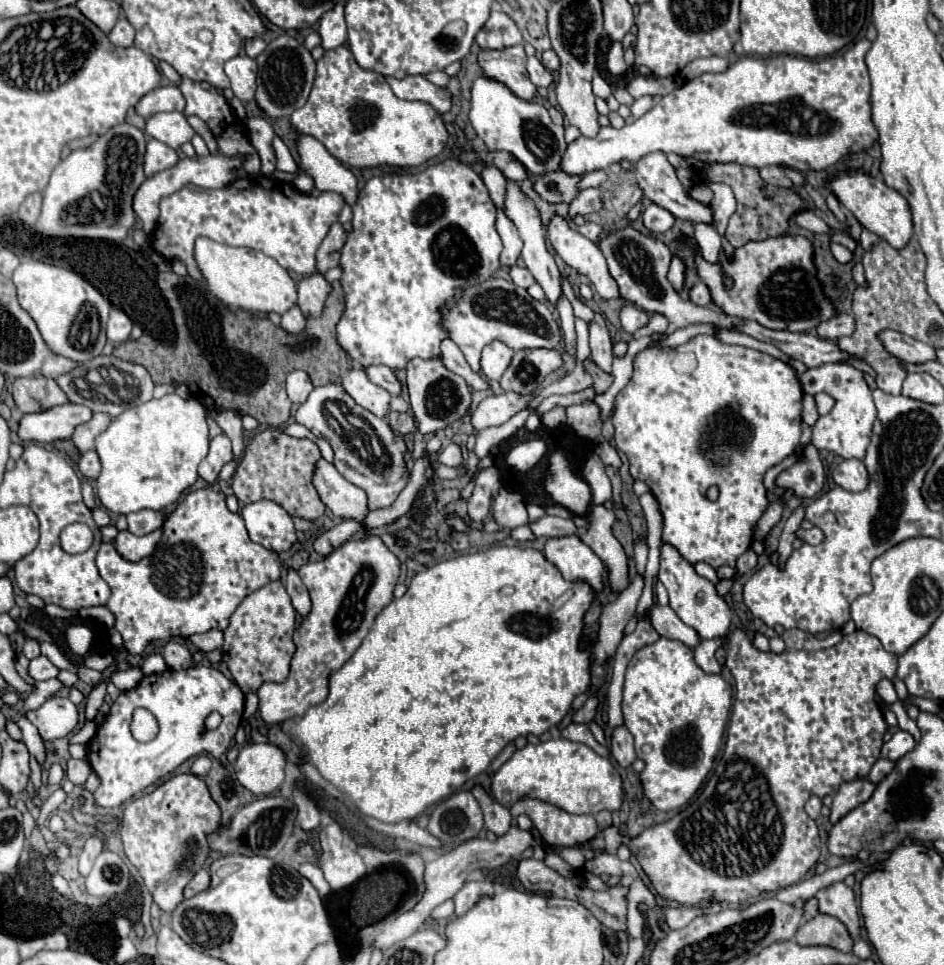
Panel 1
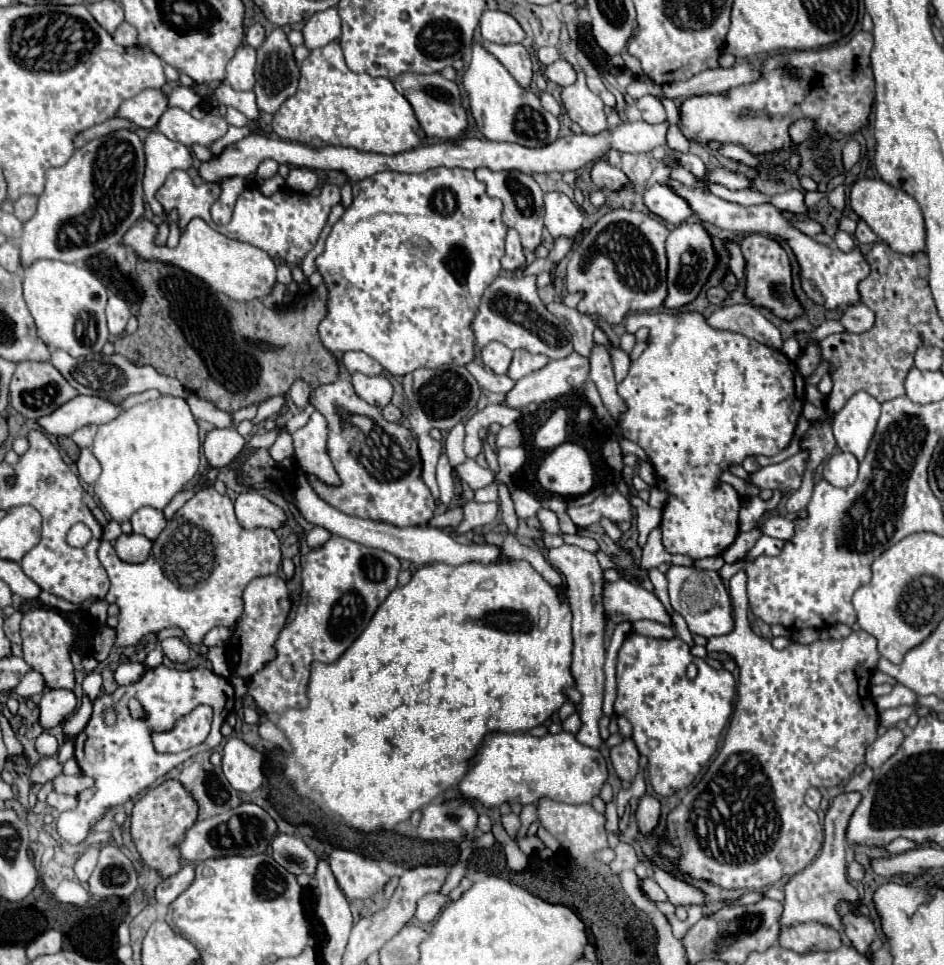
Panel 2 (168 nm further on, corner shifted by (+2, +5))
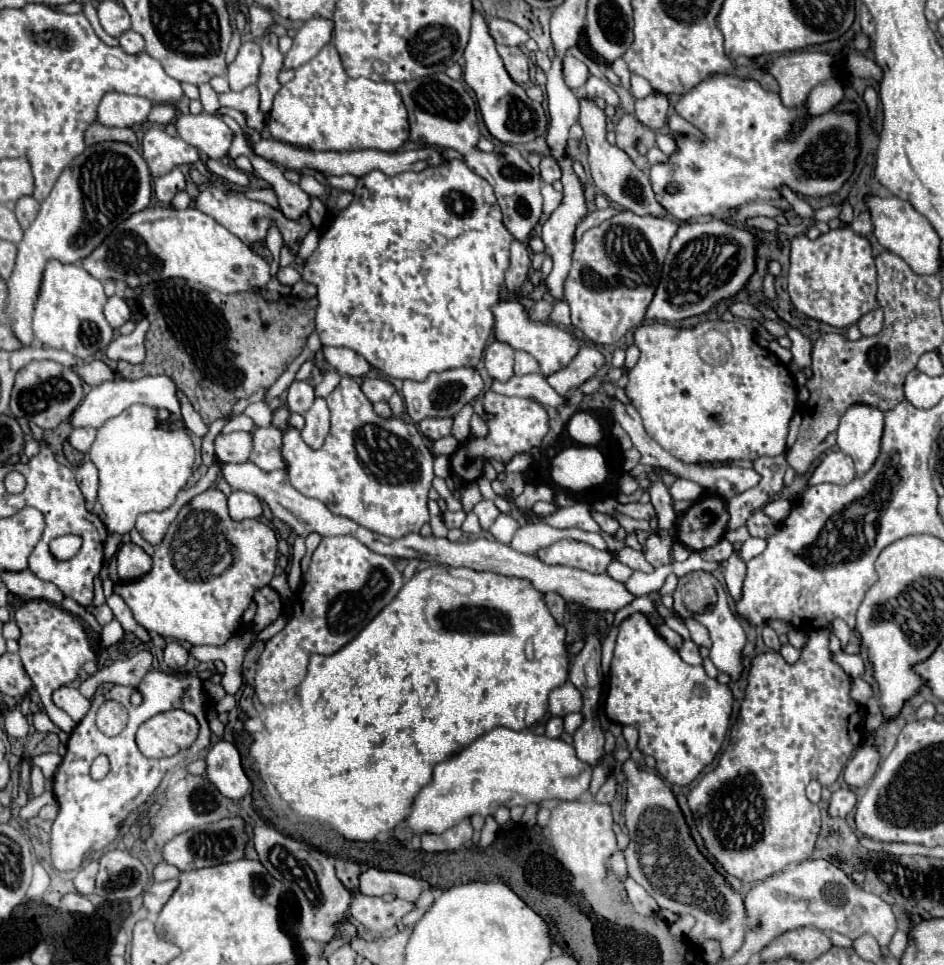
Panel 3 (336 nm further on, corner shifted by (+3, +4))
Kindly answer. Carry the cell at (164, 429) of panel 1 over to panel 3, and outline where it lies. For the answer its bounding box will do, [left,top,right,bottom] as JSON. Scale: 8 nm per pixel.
[90,405,194,533]

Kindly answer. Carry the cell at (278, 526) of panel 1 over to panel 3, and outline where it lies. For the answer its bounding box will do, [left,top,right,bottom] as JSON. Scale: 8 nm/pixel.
[228,491,262,521]

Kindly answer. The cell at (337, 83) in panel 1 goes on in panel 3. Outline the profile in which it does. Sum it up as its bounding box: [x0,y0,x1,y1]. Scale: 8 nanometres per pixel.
[266,43,408,151]

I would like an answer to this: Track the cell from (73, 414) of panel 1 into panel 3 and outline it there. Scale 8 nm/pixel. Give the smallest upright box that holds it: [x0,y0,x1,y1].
[70,375,182,431]

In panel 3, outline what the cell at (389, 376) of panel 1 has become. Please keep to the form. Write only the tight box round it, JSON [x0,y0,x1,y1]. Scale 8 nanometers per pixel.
[322,345,372,377]

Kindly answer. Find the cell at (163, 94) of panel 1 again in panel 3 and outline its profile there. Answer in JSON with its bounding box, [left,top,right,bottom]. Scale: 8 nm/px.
[96,91,152,127]

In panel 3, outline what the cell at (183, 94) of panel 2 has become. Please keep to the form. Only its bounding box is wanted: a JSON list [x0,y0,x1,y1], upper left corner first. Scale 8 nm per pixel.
[144,105,176,125]

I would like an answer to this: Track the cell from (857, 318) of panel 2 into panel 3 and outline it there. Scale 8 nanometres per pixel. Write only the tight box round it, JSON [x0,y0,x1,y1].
[858,309,884,335]

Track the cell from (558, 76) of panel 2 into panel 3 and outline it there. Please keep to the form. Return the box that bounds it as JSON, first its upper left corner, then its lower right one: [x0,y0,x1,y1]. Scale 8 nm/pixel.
[564,53,590,91]

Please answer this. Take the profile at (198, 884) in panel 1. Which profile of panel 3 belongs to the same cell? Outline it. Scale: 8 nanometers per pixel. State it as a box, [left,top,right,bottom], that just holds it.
[144,879,176,915]

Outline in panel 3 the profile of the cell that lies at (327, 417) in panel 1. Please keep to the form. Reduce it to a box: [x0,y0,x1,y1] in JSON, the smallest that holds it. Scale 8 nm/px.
[272,377,434,539]

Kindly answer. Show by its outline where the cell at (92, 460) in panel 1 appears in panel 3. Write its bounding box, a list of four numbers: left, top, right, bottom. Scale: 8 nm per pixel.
[74,461,98,501]

